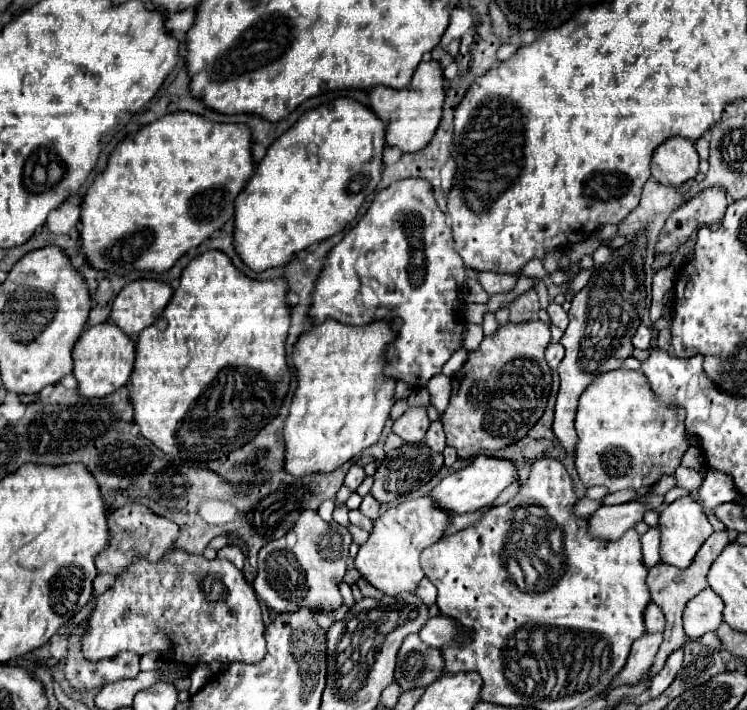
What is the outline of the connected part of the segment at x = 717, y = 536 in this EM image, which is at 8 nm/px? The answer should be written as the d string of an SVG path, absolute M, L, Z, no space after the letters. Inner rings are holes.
M727 531L713 533L713 535L701 545L701 549L697 551L697 555L695 555L695 559L693 559L693 563L691 563L689 567L679 569L679 567L671 567L671 565L665 565L665 563L657 563L655 567L649 569L647 583L649 583L649 589L651 589L651 599L653 599L653 603L657 603L657 605L663 609L665 619L667 619L667 627L665 627L665 631L663 631L663 643L661 643L657 655L655 655L655 661L653 661L651 669L645 673L647 677L655 675L655 673L663 667L665 659L669 657L669 653L675 651L675 649L679 649L679 647L685 643L685 633L683 633L683 625L681 625L683 607L685 607L685 603L687 603L691 597L695 597L699 591L703 591L703 589L707 587L707 571L709 571L713 559L721 553L721 549L723 549L725 545L729 545Z

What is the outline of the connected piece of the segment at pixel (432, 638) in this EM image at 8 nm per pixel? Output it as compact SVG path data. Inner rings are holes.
M447 615L433 617L419 631L419 637L423 639L425 645L441 649L441 647L453 643L453 639L457 639L457 623L453 623L453 619L449 619Z

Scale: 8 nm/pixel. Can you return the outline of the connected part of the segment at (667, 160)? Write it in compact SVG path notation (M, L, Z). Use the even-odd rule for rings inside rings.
M671 137L653 153L651 175L661 185L679 187L693 179L699 171L699 155L695 143L685 137Z

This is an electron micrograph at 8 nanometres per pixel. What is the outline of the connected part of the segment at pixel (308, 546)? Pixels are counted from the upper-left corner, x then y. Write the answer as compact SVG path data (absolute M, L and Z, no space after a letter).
M303 511L297 523L281 539L267 543L259 551L259 573L253 581L257 597L271 609L279 613L293 613L301 607L321 607L335 611L343 605L339 595L339 583L345 575L345 561L349 557L351 533L347 527L327 523L319 517L317 511Z

